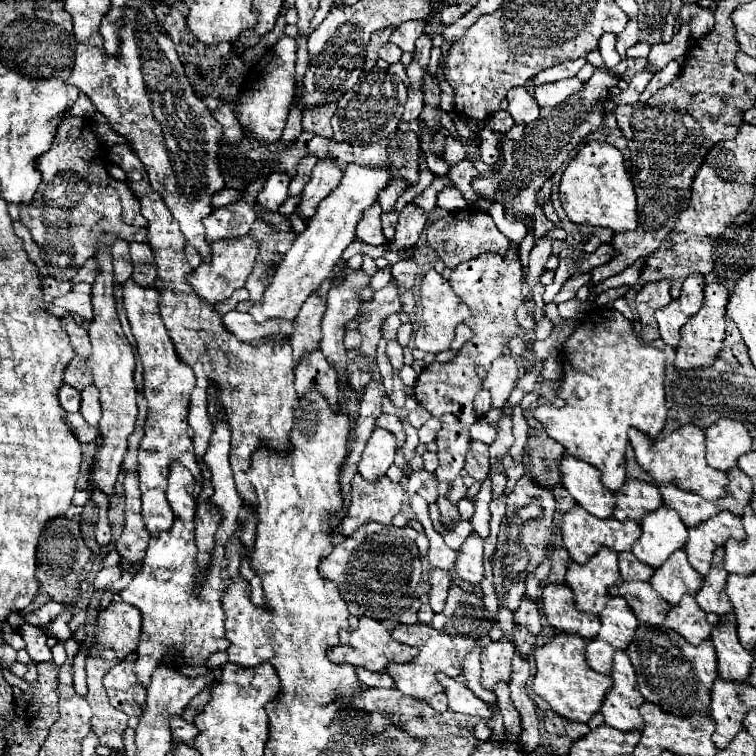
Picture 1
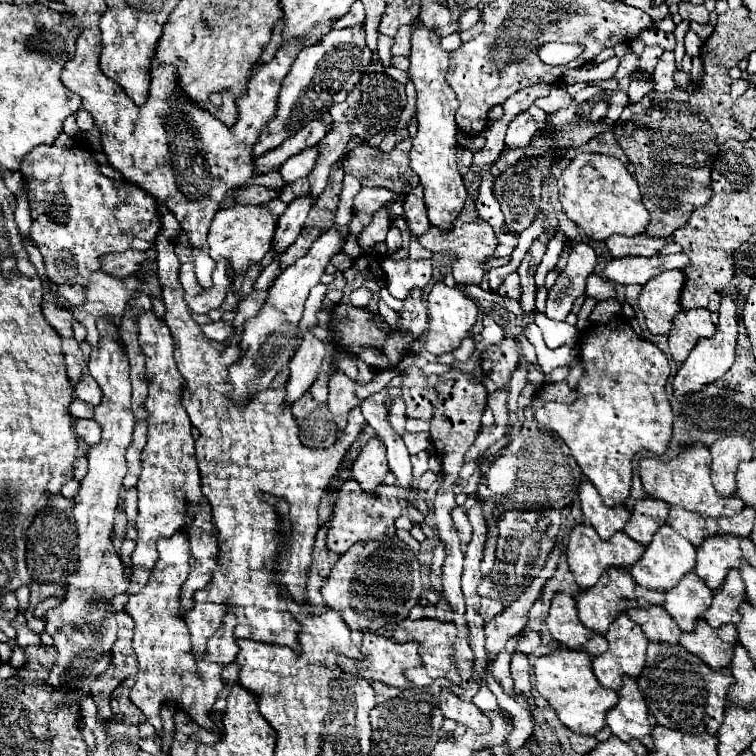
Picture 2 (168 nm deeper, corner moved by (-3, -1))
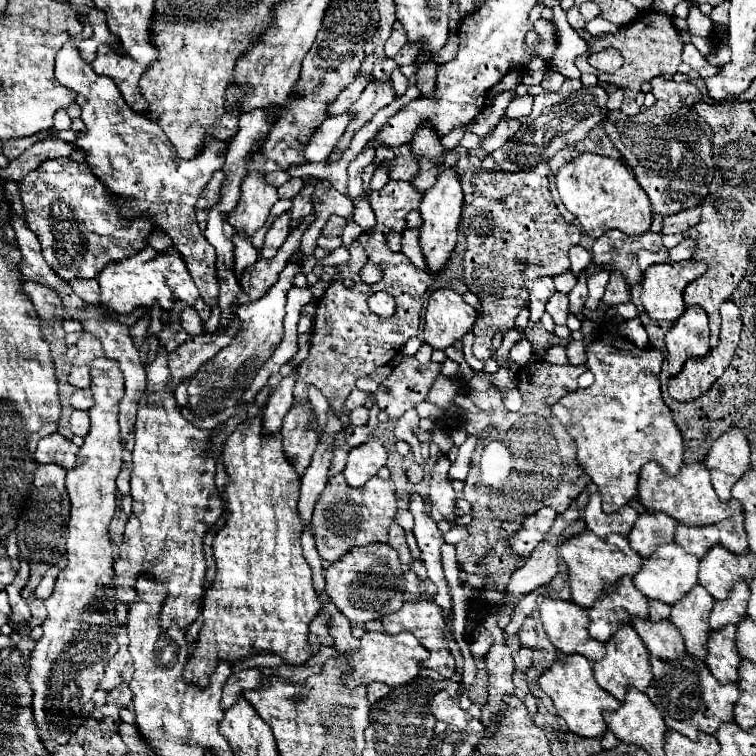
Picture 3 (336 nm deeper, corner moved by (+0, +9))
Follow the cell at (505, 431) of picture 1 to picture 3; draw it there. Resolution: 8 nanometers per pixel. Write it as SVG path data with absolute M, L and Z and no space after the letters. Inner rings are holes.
M523 336L523 338L511 348L509 356L511 356L517 364L527 364L527 362L529 362L529 358L533 356L533 348L531 348L527 336Z

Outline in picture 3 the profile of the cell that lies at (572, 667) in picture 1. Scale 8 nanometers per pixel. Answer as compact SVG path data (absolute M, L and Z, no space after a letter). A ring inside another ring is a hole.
M571 654L571 656L559 656L557 662L543 672L543 676L539 678L539 686L543 692L547 692L557 708L557 714L567 722L567 728L583 738L603 738L607 726L603 720L603 712L605 710L617 710L619 708L619 700L613 698L611 694L603 692L601 686L597 686L595 678L593 678L593 668L591 662L579 654Z

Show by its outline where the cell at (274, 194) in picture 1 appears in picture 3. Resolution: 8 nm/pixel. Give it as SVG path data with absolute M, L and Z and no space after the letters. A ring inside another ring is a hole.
M343 112L337 116L329 116L319 130L315 130L311 142L303 148L303 156L309 162L325 162L327 156L333 152L337 140L343 136L347 124L355 118L351 112Z

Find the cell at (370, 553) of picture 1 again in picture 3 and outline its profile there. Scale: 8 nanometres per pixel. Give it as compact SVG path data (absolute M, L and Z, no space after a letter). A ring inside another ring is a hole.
M371 544L351 550L351 554L345 554L339 562L325 570L327 594L337 610L351 620L351 624L365 626L365 622L391 614L403 604L403 570L395 556L397 554L389 546Z

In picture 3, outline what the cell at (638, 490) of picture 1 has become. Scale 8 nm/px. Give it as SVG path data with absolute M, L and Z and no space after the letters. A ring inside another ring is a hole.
M641 514L639 522L635 524L635 530L627 536L631 548L641 554L643 558L649 558L661 544L667 544L673 540L675 522L667 518L665 514Z

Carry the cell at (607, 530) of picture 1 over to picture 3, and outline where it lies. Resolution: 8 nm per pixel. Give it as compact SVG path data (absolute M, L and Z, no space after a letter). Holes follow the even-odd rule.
M585 530L579 536L573 536L561 544L563 560L569 568L569 580L571 580L571 600L581 608L591 608L593 602L613 584L617 584L623 576L635 576L641 570L643 558L631 550L627 538L611 534L607 542L591 534L591 530Z

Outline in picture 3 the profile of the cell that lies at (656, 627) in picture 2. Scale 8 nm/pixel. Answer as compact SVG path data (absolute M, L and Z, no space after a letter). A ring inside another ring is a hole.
M633 618L631 626L635 628L635 632L641 636L647 652L659 660L679 660L685 654L685 646L683 646L683 638L679 634L679 630L675 630L675 626L671 626L671 622L663 620L663 622L643 622L639 618Z

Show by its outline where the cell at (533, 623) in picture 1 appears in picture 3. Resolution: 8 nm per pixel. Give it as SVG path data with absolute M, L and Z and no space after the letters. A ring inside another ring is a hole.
M521 648L513 654L513 662L515 662L515 672L527 672L527 668L531 666L531 656L533 656L533 650L531 648Z

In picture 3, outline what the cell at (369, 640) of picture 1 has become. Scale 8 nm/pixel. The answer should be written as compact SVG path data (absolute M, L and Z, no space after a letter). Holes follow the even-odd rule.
M365 632L365 636L361 638L361 648L355 650L351 656L351 668L353 668L353 674L365 686L373 682L383 682L391 688L397 688L413 682L419 676L421 662L427 658L429 658L429 652L419 644L419 640L413 638L411 632L401 632L397 636Z

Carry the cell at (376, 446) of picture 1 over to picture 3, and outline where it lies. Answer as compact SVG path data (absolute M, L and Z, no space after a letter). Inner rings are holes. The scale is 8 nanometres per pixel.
M369 438L363 446L351 448L347 456L347 466L343 476L351 488L361 488L369 478L373 478L387 462L387 450L379 438Z

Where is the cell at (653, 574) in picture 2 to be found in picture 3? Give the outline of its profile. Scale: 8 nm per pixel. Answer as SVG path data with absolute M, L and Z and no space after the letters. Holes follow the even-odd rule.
M667 542L667 546L661 546L647 562L643 562L643 568L639 574L635 574L633 584L635 588L649 600L659 600L663 604L675 604L681 598L685 598L691 588L697 584L697 570L699 570L699 560L683 554L679 546L673 542Z

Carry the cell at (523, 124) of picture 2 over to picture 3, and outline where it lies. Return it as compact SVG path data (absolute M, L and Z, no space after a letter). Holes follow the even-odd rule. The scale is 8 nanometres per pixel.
M507 120L507 122L499 122L497 126L495 126L495 130L487 136L487 138L483 138L483 142L481 142L481 148L487 152L487 154L491 154L493 150L497 150L497 148L501 148L517 130L519 130L519 122L517 120Z

